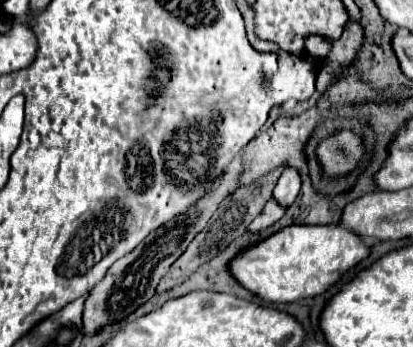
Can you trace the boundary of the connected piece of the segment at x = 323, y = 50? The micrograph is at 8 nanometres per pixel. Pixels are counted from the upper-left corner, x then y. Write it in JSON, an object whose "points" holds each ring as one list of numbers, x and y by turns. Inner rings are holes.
{"points":[[308,36,306,38,306,52,316,58,324,58,332,48,330,40,322,40,320,36]]}

